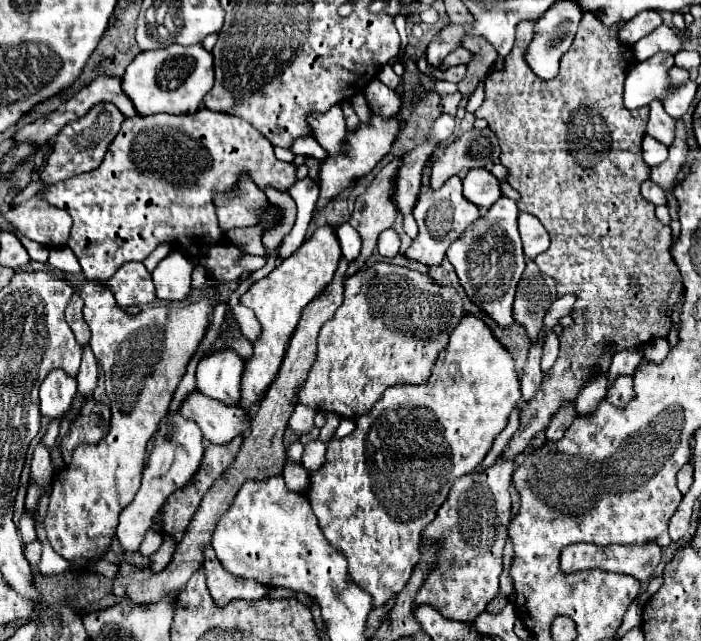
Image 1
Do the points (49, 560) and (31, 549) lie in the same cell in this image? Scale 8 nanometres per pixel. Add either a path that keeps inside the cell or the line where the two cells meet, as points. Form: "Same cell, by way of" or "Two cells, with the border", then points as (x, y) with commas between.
Two cells, with the border (37, 539), (40, 539), (43, 545), (40, 564), (37, 568)

